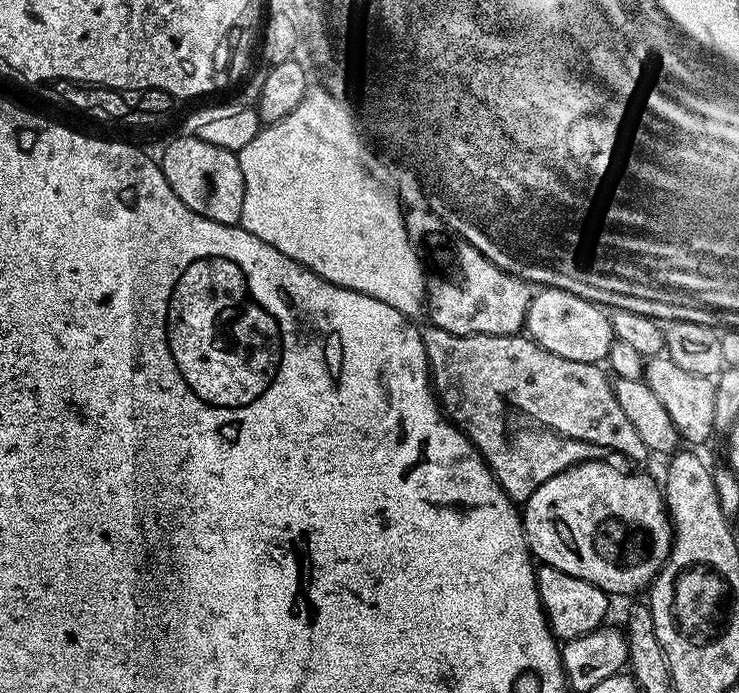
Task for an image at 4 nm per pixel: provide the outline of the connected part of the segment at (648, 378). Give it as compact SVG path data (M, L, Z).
M661 354L647 357L642 379L650 386L650 390L654 390L654 395L662 401L662 406L666 406L666 414L670 414L670 422L674 422L685 445L704 444L714 435L716 385L709 377L682 370L682 367L676 365L667 354Z

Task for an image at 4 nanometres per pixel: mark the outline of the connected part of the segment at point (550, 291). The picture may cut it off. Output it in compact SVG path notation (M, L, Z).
M541 287L532 297L524 328L528 339L550 350L550 354L558 354L558 358L570 358L570 362L600 364L607 361L614 339L609 317L609 313L599 304L583 300L564 289Z

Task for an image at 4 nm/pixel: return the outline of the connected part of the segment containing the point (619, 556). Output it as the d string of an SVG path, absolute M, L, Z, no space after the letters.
M604 460L582 462L580 465L575 465L554 475L549 481L543 482L522 504L522 519L524 521L524 536L528 539L528 550L541 565L549 564L566 574L574 574L574 578L582 578L613 597L628 596L631 592L638 591L639 588L647 589L659 574L660 567L668 561L668 555L672 549L672 522L668 519L668 508L664 504L661 485L657 481L655 484L648 476L639 476L636 470L619 473Z

